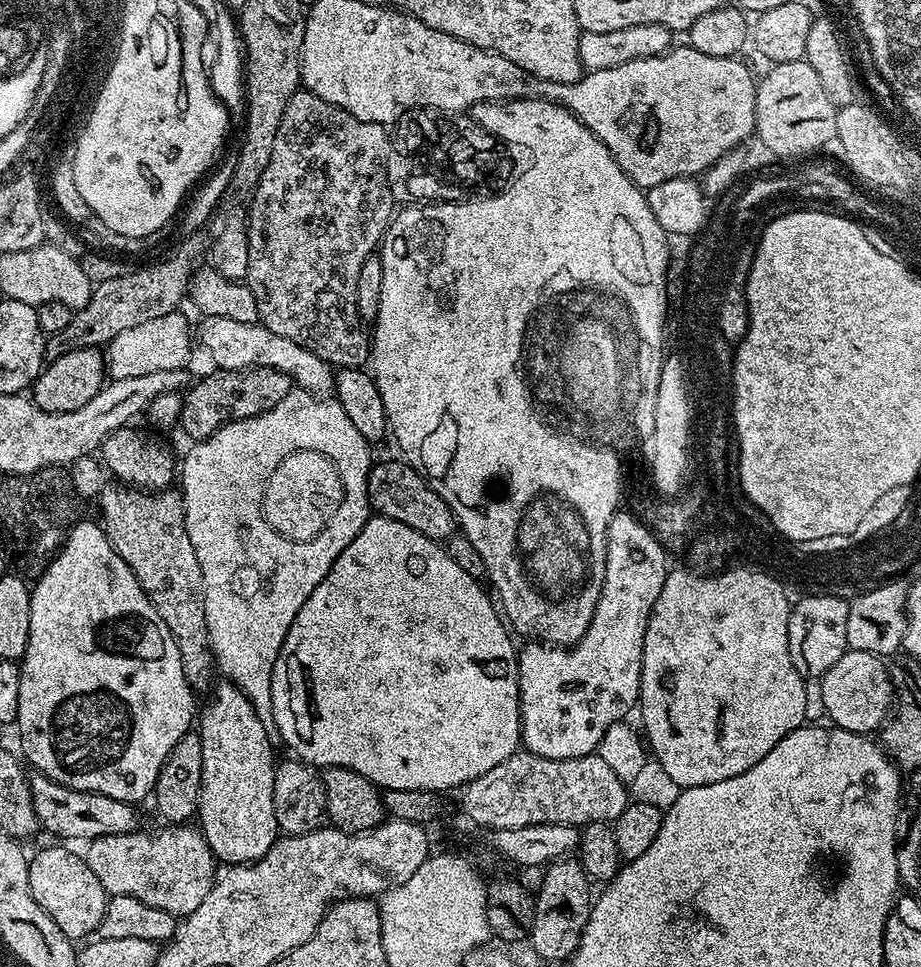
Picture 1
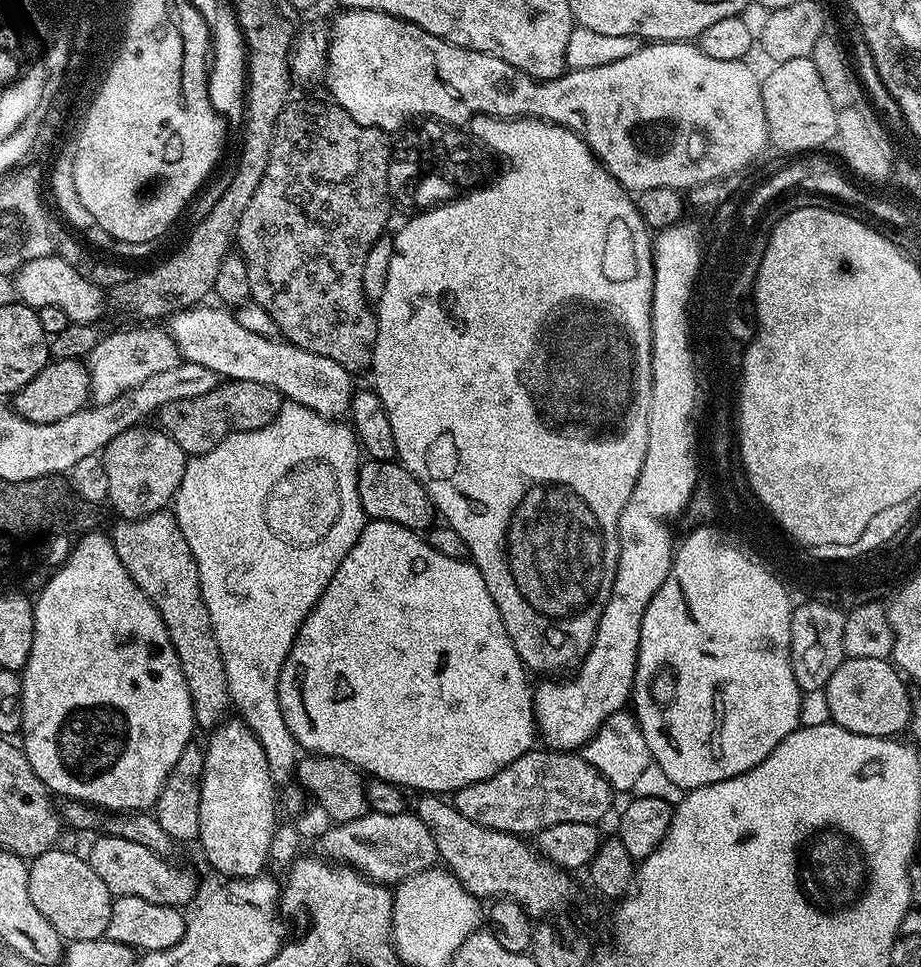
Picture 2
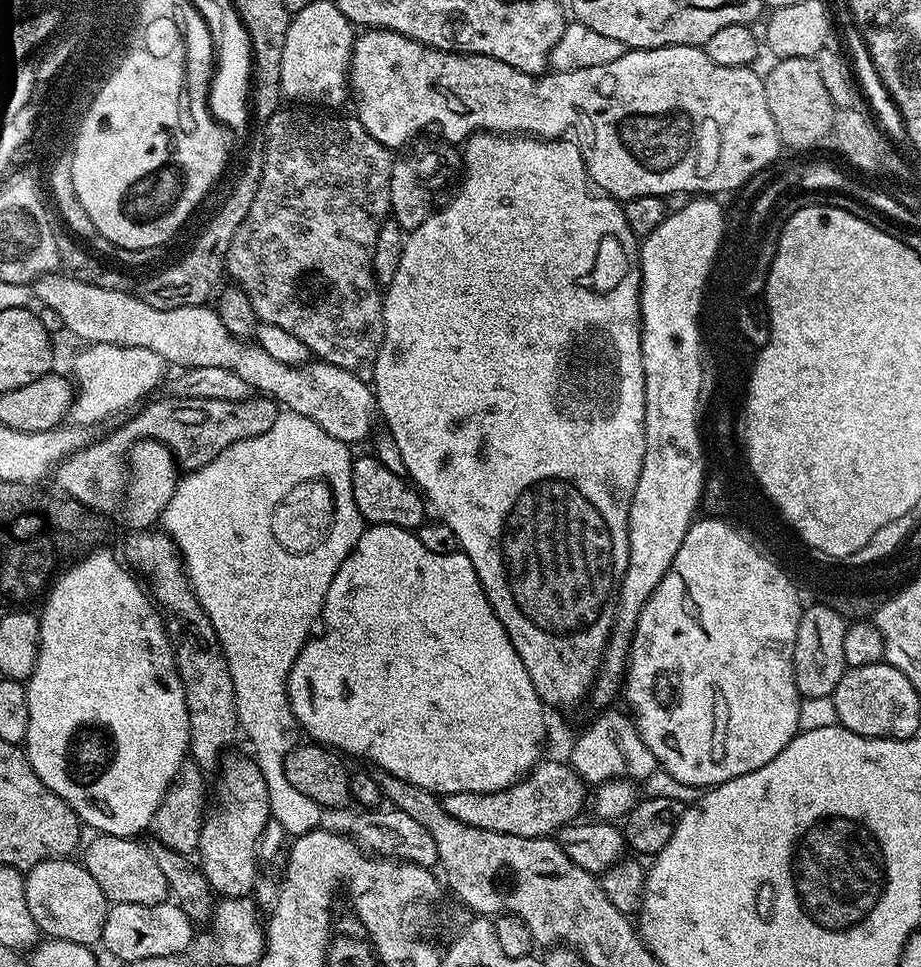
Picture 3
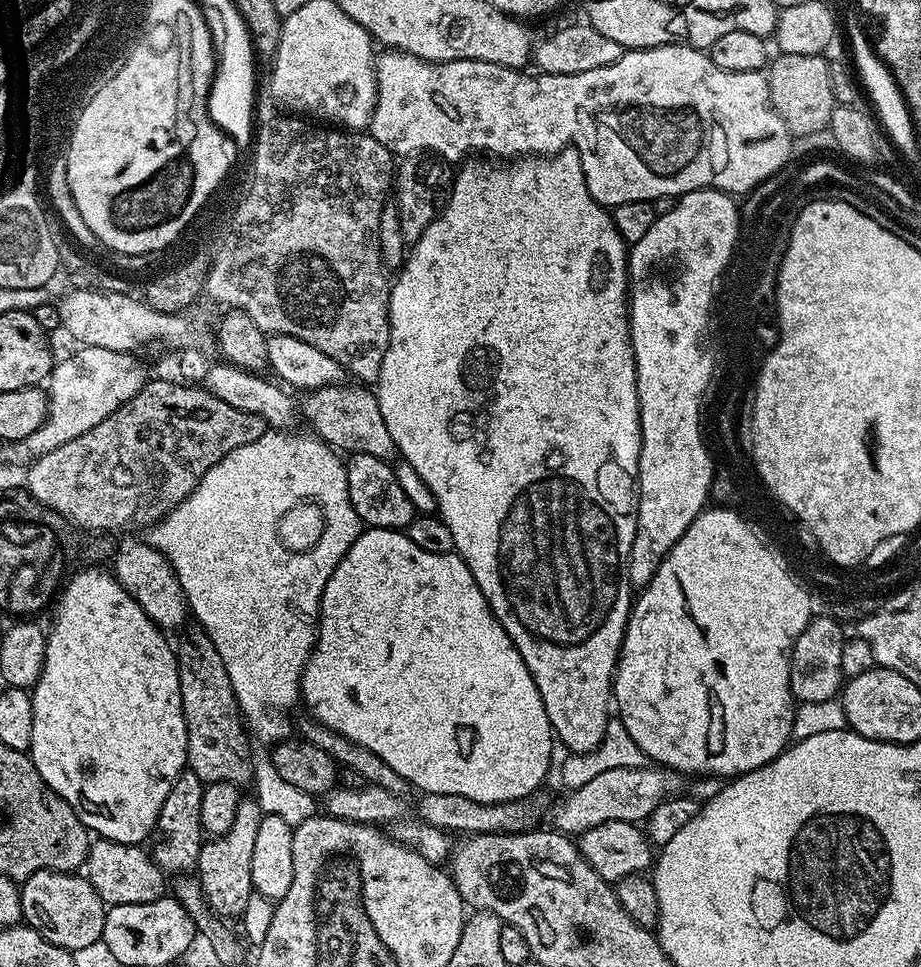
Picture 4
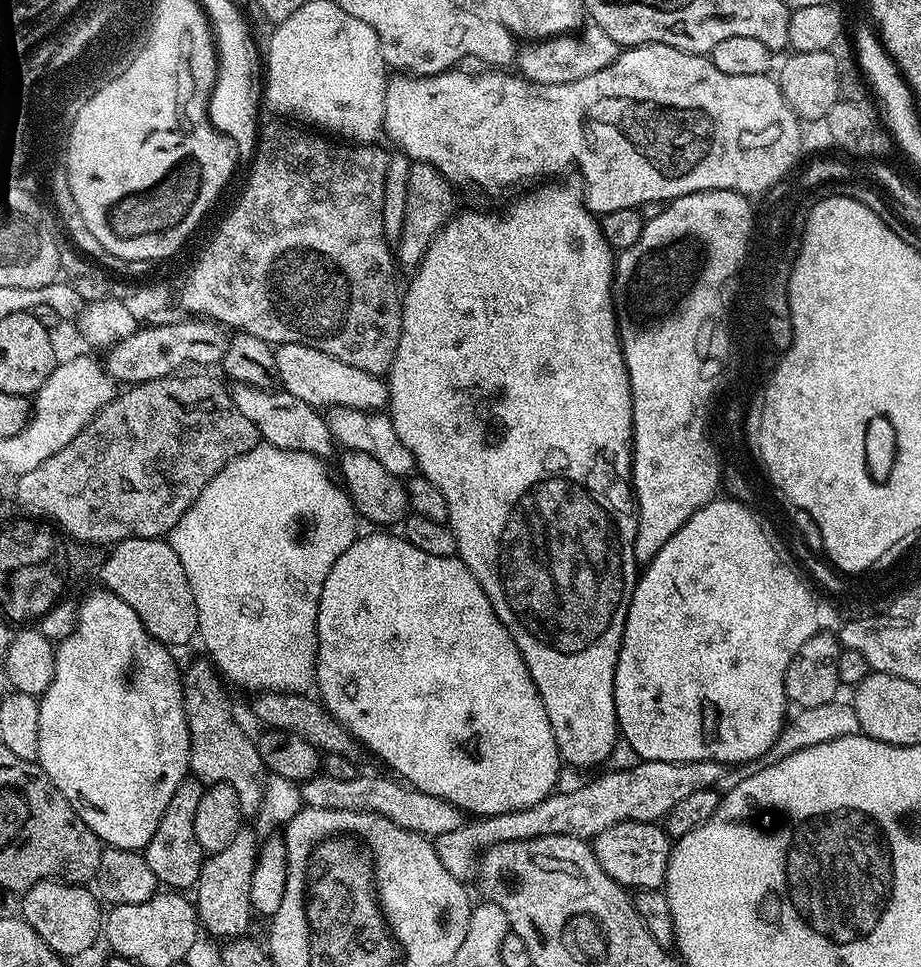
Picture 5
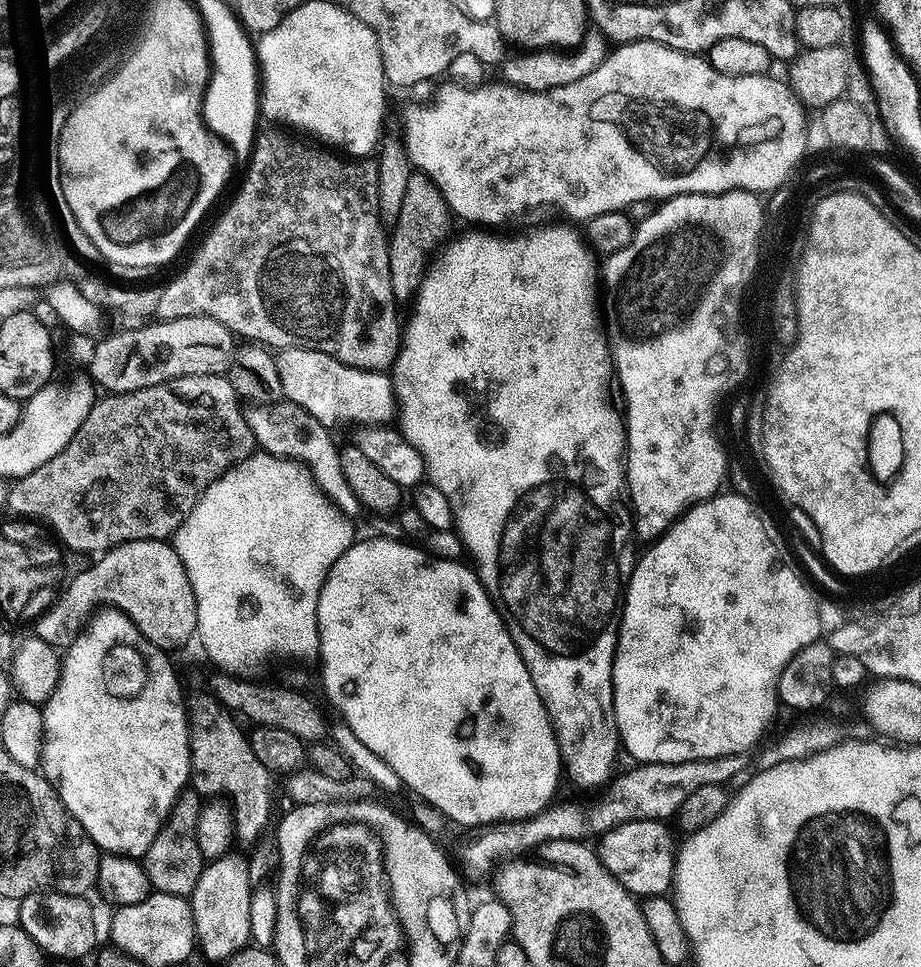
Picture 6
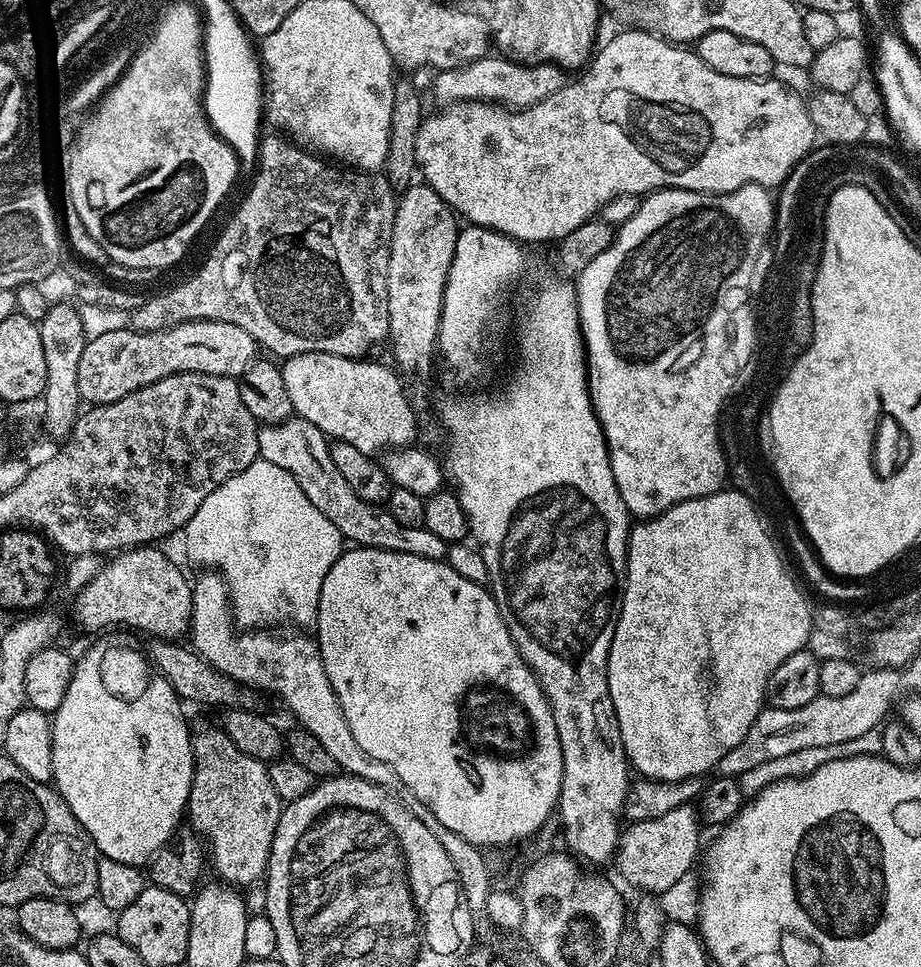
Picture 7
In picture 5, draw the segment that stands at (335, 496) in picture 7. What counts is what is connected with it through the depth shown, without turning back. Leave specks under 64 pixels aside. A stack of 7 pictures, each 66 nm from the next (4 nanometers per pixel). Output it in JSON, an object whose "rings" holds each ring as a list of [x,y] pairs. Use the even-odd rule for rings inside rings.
{"rings":[[[233,383],[230,391],[234,406],[242,414],[246,414],[246,418],[250,418],[250,422],[254,422],[254,426],[260,432],[260,439],[263,443],[273,444],[276,448],[281,448],[282,450],[290,450],[292,448],[295,452],[309,452],[311,456],[321,458],[327,457],[327,452],[334,448],[334,441],[328,429],[327,419],[311,404],[302,402],[302,398],[294,398],[294,394],[283,390],[255,388],[249,384]]]}

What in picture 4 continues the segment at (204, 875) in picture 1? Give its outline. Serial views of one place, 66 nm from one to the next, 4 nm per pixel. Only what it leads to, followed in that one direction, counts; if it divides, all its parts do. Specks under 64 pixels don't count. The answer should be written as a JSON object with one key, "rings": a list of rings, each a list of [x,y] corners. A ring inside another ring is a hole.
{"rings":[[[103,838],[91,841],[86,861],[88,881],[98,890],[105,905],[154,902],[166,892],[166,876],[139,844],[123,844]]]}

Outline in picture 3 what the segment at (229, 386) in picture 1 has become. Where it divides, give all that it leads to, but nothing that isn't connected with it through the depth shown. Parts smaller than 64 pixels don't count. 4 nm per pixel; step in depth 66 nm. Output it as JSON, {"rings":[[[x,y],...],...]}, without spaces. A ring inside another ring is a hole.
{"rings":[[[165,394],[161,400],[156,399],[149,399],[143,407],[136,410],[141,412],[133,411],[133,416],[125,424],[118,425],[109,436],[104,436],[101,440],[93,439],[60,461],[54,469],[55,491],[67,499],[77,500],[97,513],[111,513],[111,508],[117,507],[118,497],[125,490],[128,453],[140,440],[157,440],[172,451],[181,469],[195,470],[214,462],[214,458],[218,458],[218,454],[226,450],[226,446],[258,438],[258,434],[266,434],[266,430],[274,426],[278,415],[278,405],[271,398],[192,400],[188,396]]]}

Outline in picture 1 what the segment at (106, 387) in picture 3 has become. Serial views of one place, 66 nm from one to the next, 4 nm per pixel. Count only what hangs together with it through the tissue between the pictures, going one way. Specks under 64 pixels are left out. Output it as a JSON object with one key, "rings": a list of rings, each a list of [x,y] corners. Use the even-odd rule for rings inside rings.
{"rings":[[[177,310],[162,317],[141,322],[130,330],[123,330],[106,345],[106,372],[113,381],[152,378],[152,375],[179,372],[187,369],[192,360],[194,332],[188,329],[183,311]]]}

